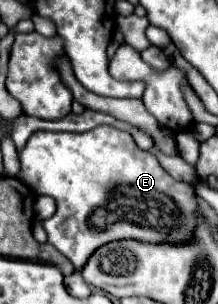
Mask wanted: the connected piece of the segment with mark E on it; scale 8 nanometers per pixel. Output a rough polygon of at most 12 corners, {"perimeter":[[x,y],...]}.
{"perimeter":[[34,133],[20,179],[56,199],[80,271],[110,243],[190,243],[198,201],[132,135]]}

